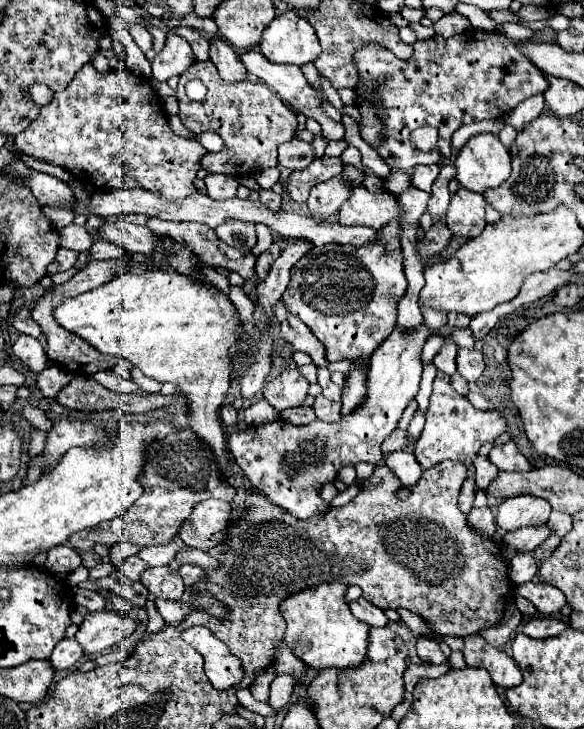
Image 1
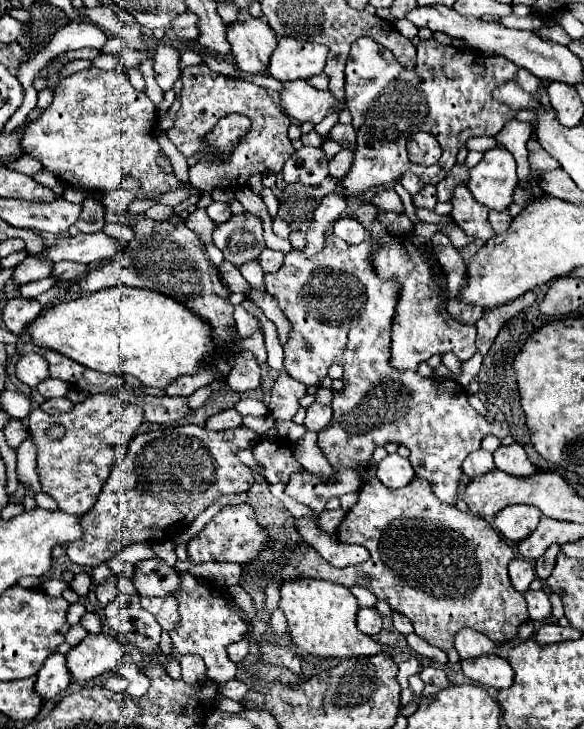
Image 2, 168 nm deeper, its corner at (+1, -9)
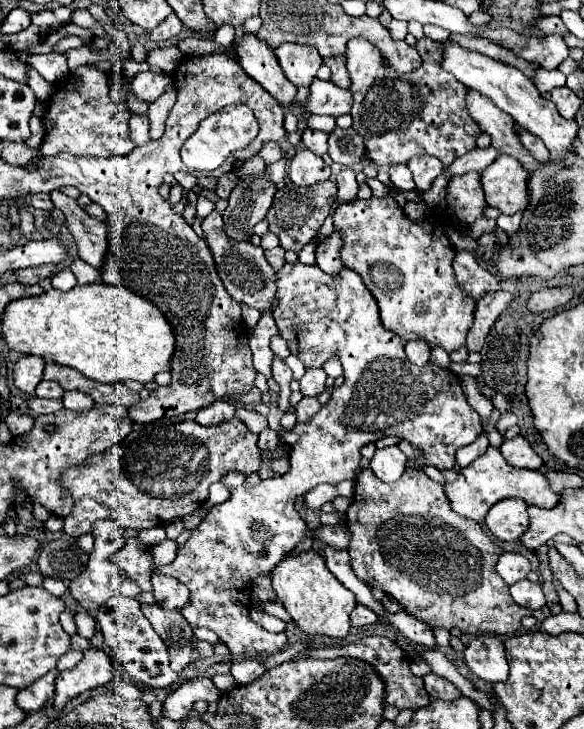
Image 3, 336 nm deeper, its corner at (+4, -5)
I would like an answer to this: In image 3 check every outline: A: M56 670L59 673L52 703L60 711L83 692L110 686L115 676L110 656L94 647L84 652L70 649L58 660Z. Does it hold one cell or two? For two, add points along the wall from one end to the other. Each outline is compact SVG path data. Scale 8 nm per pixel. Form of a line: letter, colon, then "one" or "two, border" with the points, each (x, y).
A: two, border (83, 652), (80, 661), (73, 667), (63, 669), (59, 673)

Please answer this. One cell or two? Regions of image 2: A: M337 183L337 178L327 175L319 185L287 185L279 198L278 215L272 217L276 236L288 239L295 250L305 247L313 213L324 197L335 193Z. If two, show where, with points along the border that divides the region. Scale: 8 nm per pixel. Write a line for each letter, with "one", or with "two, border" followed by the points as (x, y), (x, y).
A: two, border (278, 215), (290, 227), (288, 239)

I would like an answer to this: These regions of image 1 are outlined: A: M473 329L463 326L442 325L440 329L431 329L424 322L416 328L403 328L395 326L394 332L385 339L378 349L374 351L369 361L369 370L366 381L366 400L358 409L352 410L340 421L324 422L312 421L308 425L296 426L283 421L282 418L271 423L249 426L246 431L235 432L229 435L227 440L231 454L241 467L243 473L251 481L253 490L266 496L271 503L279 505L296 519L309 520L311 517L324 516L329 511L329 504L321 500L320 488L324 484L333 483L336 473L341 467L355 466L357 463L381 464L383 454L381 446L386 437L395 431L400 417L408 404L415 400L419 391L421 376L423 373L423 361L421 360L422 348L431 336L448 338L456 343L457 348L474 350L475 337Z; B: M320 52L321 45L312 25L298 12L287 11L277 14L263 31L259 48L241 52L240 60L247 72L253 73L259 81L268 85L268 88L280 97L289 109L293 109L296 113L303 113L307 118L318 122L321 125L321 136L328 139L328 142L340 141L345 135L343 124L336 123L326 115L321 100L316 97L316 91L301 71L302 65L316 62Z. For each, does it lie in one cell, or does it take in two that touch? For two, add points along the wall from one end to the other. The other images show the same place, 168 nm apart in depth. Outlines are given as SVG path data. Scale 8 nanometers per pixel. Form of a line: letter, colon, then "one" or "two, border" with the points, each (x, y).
A: one
B: two, border (259, 48), (271, 62), (300, 66)

